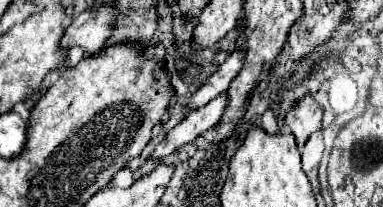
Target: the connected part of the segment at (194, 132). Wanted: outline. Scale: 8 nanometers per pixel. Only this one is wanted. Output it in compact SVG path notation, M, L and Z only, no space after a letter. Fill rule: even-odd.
M222 94L220 98L214 98L212 102L208 102L208 106L202 106L200 110L192 110L178 126L174 126L168 132L168 136L160 144L156 144L156 148L150 154L150 160L158 162L158 160L170 156L180 146L194 142L208 128L218 124L220 114L224 112L224 106L226 106L226 94Z

